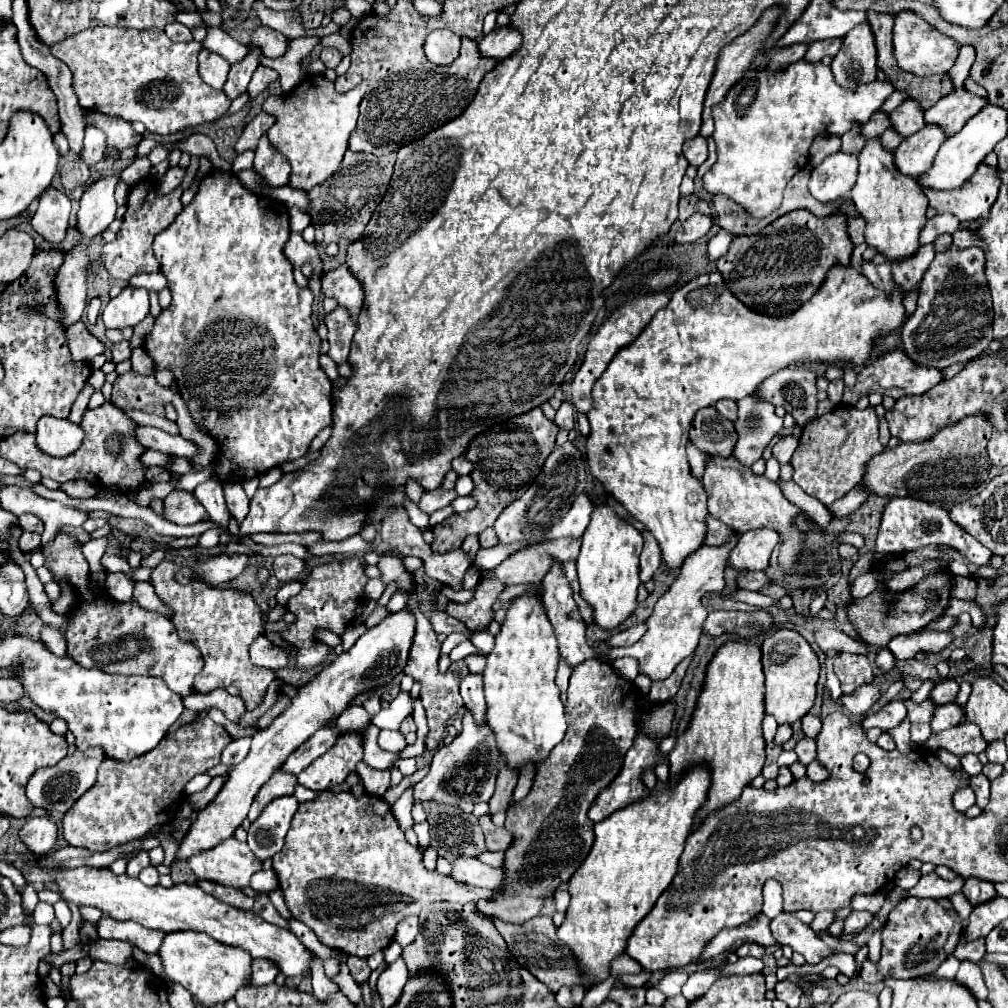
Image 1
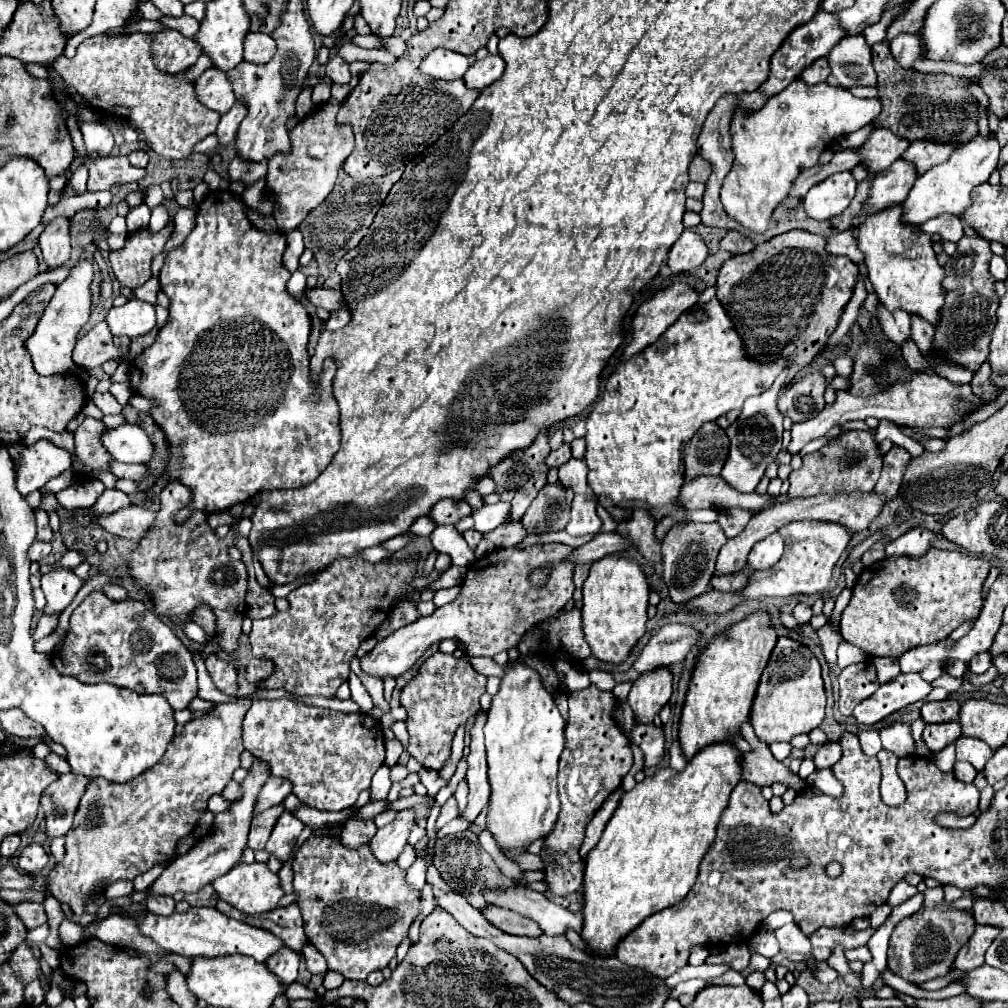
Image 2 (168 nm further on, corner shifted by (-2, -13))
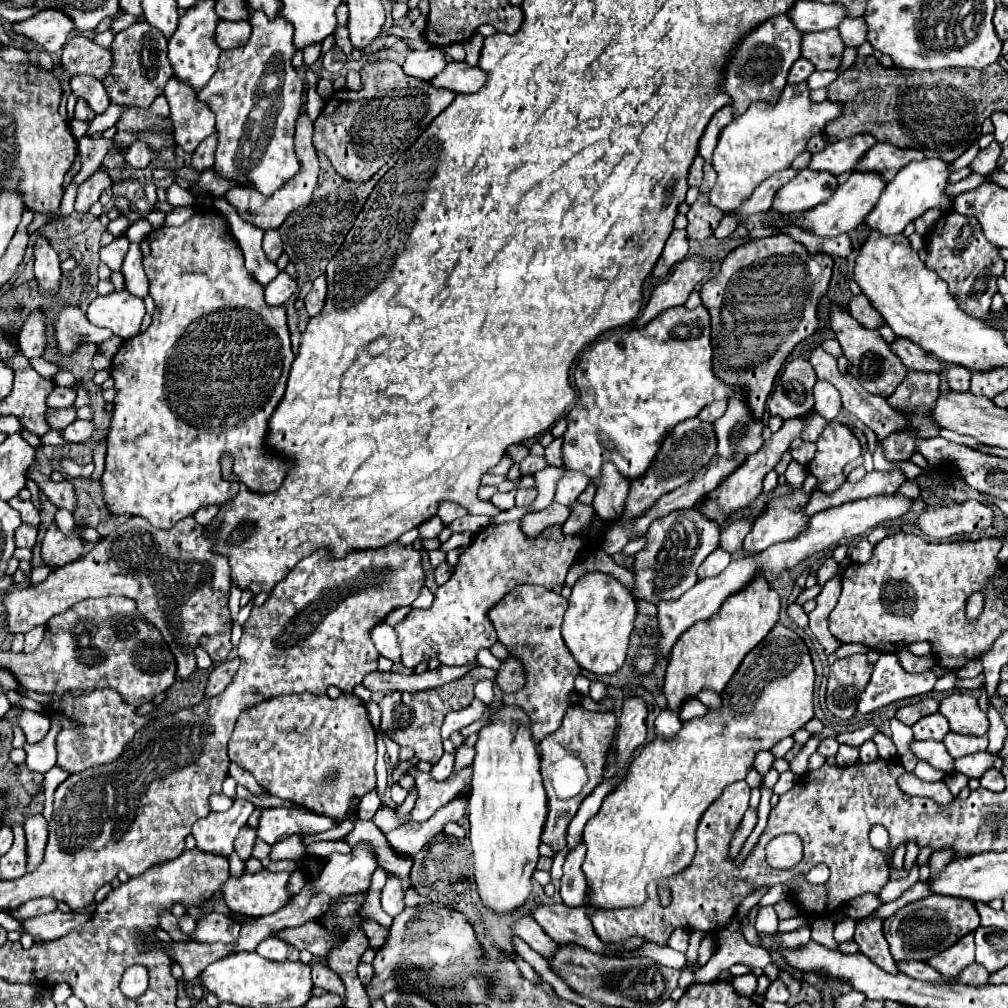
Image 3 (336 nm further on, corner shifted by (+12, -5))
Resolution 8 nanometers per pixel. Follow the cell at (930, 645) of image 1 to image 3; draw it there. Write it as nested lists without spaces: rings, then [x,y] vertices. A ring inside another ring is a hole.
[[[974,593],[974,595],[968,599],[968,609],[966,609],[968,613],[966,613],[966,615],[968,615],[970,619],[974,619],[974,617],[982,611],[982,605],[984,605],[984,595],[982,595],[982,593]]]

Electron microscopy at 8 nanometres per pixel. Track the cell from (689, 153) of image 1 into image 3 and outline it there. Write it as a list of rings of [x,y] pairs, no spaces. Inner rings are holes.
[[[696,155],[696,159],[690,165],[690,173],[688,173],[688,185],[698,187],[702,183],[702,167],[704,167],[704,159],[700,155]]]

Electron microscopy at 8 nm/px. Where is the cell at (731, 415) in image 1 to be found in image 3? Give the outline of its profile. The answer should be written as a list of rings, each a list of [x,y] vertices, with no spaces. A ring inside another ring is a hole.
[[[722,399],[722,401],[714,401],[714,403],[710,403],[710,405],[706,405],[700,413],[698,413],[698,419],[702,419],[702,421],[706,421],[706,423],[714,423],[724,411],[726,411],[726,399]]]

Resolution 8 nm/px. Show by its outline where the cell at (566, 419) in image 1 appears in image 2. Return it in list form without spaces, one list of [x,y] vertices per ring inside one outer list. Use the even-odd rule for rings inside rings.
[[[562,443],[562,447],[560,447],[560,449],[556,449],[556,451],[552,451],[552,453],[548,455],[546,463],[548,463],[548,467],[554,467],[554,465],[562,465],[562,463],[566,463],[570,457],[572,457],[570,445],[568,445],[568,443]]]

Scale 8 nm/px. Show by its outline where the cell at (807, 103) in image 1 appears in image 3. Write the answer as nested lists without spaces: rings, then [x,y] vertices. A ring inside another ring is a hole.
[[[798,83],[798,87],[786,85],[776,107],[770,107],[768,103],[752,103],[744,115],[724,127],[718,139],[712,161],[718,179],[710,191],[710,203],[722,211],[738,207],[738,203],[748,199],[758,183],[762,183],[768,175],[788,169],[792,159],[806,149],[808,139],[822,133],[826,123],[836,119],[840,111],[842,105],[838,103],[812,103],[806,83]]]

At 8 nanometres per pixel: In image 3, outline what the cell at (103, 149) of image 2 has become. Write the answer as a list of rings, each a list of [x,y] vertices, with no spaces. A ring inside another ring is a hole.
[[[78,97],[78,103],[76,103],[76,119],[90,121],[90,119],[94,119],[94,117],[96,117],[96,113],[90,109],[88,101],[82,99],[82,97]]]

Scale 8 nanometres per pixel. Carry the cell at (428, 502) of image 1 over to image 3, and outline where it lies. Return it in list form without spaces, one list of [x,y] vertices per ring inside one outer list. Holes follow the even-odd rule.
[[[442,503],[442,507],[438,509],[438,517],[444,521],[444,525],[450,525],[454,519],[464,517],[468,511],[456,503]]]

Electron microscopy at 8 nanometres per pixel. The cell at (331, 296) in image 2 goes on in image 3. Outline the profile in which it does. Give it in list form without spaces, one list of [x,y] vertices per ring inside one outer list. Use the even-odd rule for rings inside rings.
[[[280,273],[274,281],[270,281],[264,287],[264,299],[268,305],[284,305],[288,297],[294,295],[296,291],[296,279],[290,277],[288,273]]]

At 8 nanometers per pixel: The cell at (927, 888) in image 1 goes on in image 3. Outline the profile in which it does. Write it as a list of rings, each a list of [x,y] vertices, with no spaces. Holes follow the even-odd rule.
[[[770,905],[768,907],[760,907],[754,927],[756,927],[756,931],[762,931],[762,933],[776,933],[778,917],[776,917],[774,907],[770,907]]]

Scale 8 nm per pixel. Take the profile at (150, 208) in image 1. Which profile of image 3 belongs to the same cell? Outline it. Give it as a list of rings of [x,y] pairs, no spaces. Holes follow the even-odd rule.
[[[118,237],[114,239],[110,245],[106,245],[104,249],[100,249],[100,259],[102,263],[106,263],[112,271],[120,271],[124,255],[128,251],[128,239],[126,237]]]

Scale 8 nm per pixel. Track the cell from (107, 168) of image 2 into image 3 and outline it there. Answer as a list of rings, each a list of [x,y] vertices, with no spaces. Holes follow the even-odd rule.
[[[102,171],[94,173],[88,181],[84,181],[84,183],[80,185],[74,211],[76,211],[76,213],[88,213],[90,207],[98,201],[100,193],[102,193],[104,189],[108,189],[110,185],[112,185],[112,181],[110,181],[110,177],[108,177],[106,173],[102,173]]]

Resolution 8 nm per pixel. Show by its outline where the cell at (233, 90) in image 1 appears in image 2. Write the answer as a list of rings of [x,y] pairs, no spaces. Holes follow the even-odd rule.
[[[236,99],[236,103],[232,105],[232,109],[222,115],[222,119],[218,123],[218,131],[216,131],[220,145],[228,145],[228,143],[234,141],[236,131],[240,127],[242,119],[246,117],[246,113],[248,113],[248,109],[246,109],[244,101],[242,99]]]

